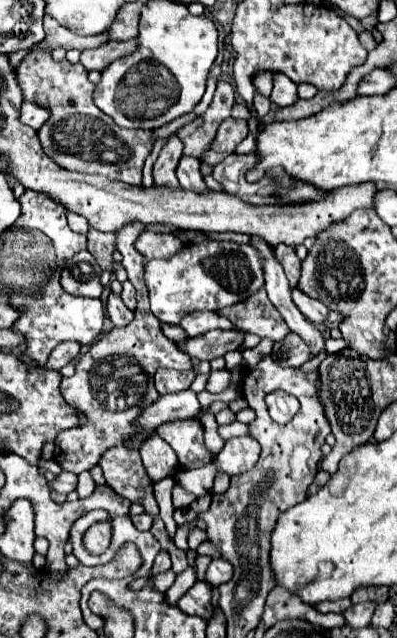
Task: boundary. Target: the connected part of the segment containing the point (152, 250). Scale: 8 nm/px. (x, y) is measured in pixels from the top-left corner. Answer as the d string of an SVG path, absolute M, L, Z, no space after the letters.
M143 231L135 241L135 247L145 259L169 259L173 253L183 249L183 241L175 233Z

